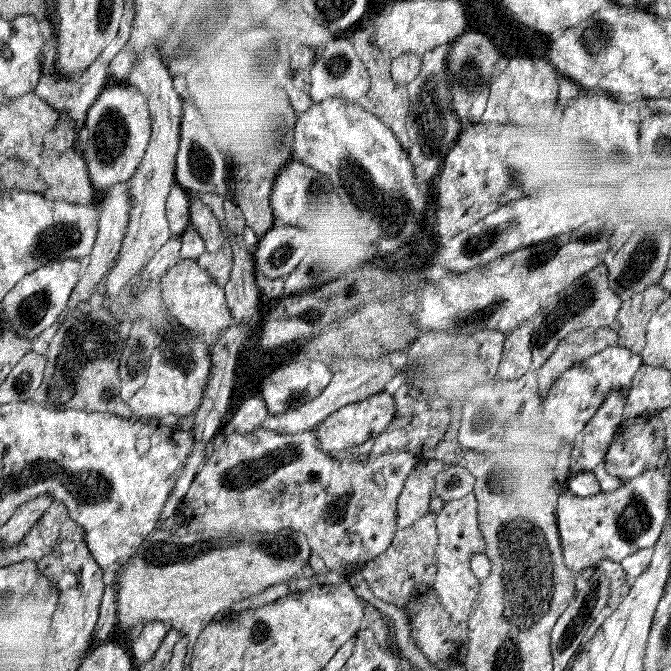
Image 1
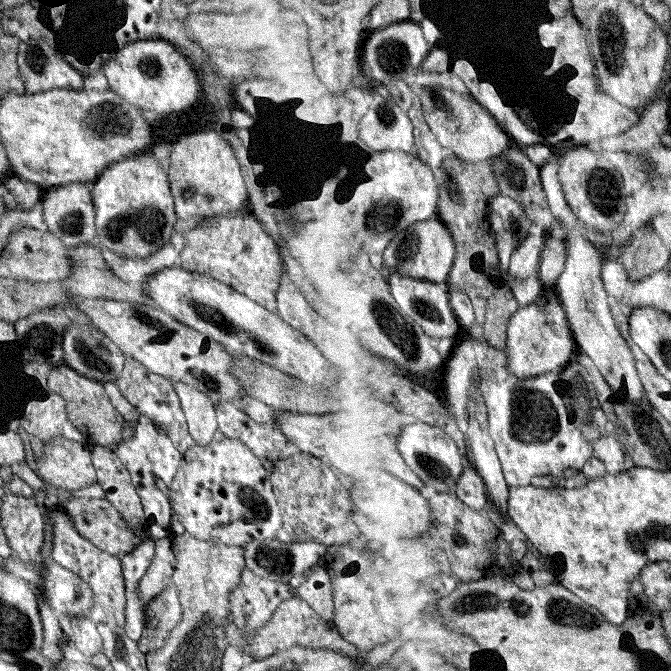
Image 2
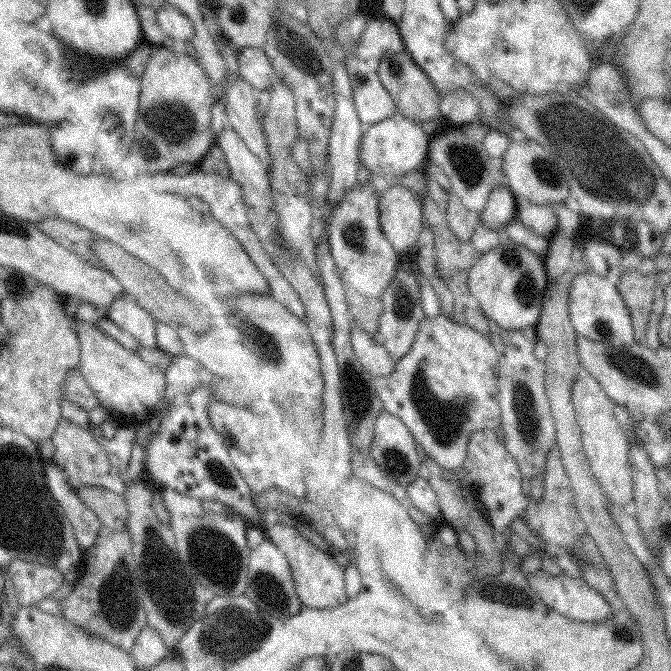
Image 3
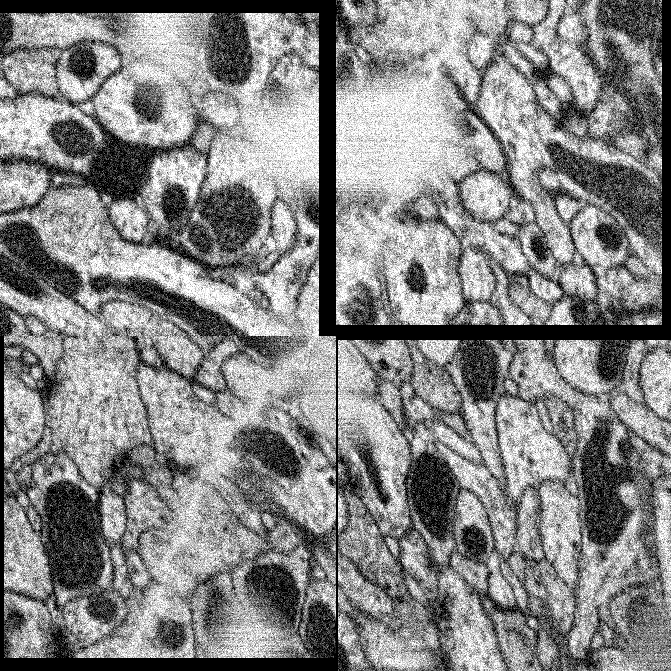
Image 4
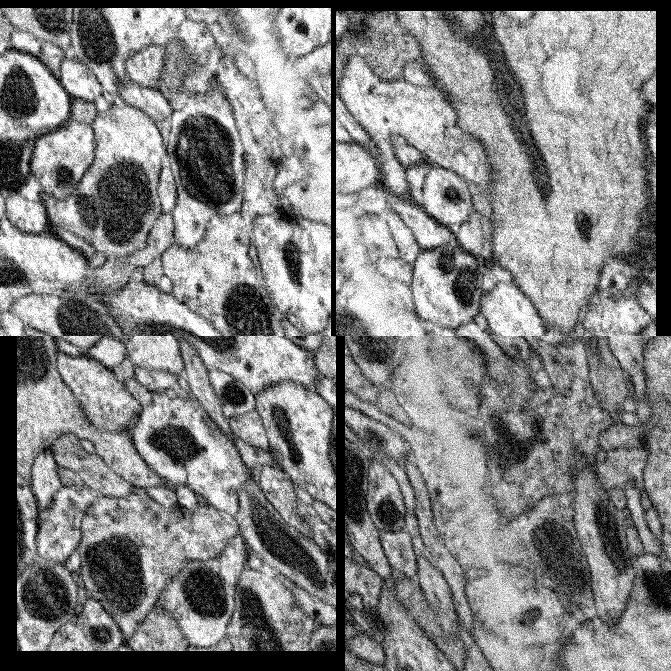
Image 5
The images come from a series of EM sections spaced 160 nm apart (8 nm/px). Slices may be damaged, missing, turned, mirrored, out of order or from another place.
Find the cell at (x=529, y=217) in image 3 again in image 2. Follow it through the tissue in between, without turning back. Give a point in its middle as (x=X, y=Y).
(x=552, y=262)

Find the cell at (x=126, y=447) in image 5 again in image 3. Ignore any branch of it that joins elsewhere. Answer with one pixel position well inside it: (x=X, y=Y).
(x=25, y=385)

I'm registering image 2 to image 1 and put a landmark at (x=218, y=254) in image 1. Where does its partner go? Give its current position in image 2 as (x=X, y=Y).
(x=502, y=317)

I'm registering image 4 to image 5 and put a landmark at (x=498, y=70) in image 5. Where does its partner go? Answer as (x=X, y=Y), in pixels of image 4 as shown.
(x=656, y=113)

